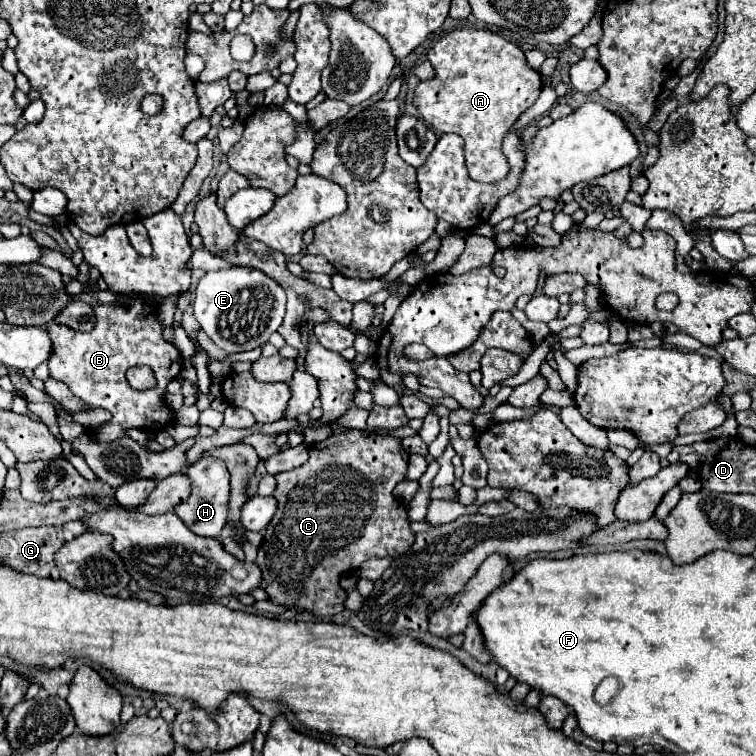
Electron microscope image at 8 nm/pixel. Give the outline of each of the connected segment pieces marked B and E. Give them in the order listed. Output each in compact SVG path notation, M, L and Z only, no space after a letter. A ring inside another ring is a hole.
M161 211L153 217L143 219L147 227L148 237L152 245L149 257L139 255L125 233L123 225L109 227L103 235L93 237L89 233L79 231L75 223L69 221L69 231L79 243L79 249L85 255L85 261L99 269L111 293L117 295L115 303L93 305L93 313L97 317L95 327L87 333L71 329L59 323L47 323L43 329L51 337L53 351L47 359L49 373L55 381L65 383L73 395L81 397L91 409L103 407L113 413L113 419L97 429L99 441L107 443L125 433L125 429L153 429L159 431L167 421L175 419L175 413L163 403L165 387L171 379L175 379L181 371L181 355L179 351L163 339L163 325L157 319L157 305L149 303L151 295L167 297L171 293L185 293L191 285L191 271L185 269L185 261L191 257L191 247L187 233L183 229L181 217L173 211ZM147 365L155 373L157 385L145 391L137 391L129 385L125 373L129 367Z
M233 267L207 271L195 289L195 319L217 347L227 353L241 353L261 347L269 335L279 329L285 315L283 289L263 271L251 267Z

